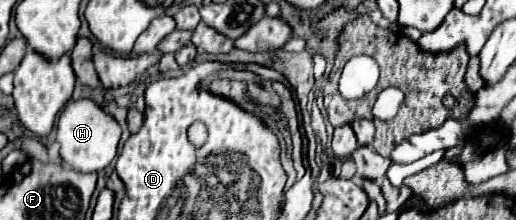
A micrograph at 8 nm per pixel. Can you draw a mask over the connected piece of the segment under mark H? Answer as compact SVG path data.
M76 100L76 102L68 102L58 118L56 142L60 144L60 158L64 160L64 164L84 174L100 172L114 160L118 152L120 126L110 114L106 114L92 100Z

